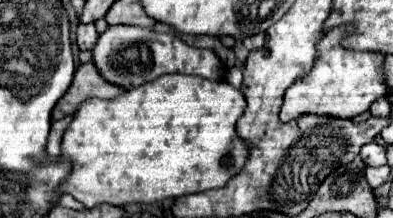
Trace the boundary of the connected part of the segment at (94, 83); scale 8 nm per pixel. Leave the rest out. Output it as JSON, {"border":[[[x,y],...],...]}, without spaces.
{"border":[[[84,63],[76,69],[74,73],[74,81],[70,85],[70,89],[64,93],[64,97],[56,103],[54,111],[52,111],[52,119],[58,121],[64,115],[74,115],[74,111],[80,107],[80,103],[84,99],[90,97],[100,97],[100,99],[114,99],[122,93],[124,89],[114,87],[110,83],[106,83],[98,71],[94,71],[94,63]]]}

